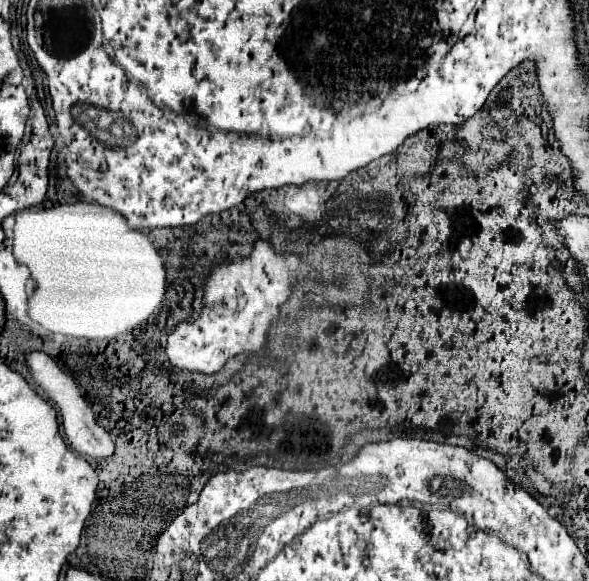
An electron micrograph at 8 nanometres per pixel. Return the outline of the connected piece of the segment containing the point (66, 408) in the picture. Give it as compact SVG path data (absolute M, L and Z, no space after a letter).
M29 350L25 354L25 364L31 372L31 378L33 382L43 390L43 394L57 404L61 416L63 416L63 430L65 430L65 436L67 436L67 442L73 446L73 450L77 450L79 454L87 454L87 456L93 456L93 458L107 458L113 454L115 446L113 446L113 440L109 436L109 432L105 432L97 422L95 422L95 416L93 416L93 410L89 408L89 404L81 398L75 382L71 376L67 376L53 360L49 354L41 352L41 350Z

